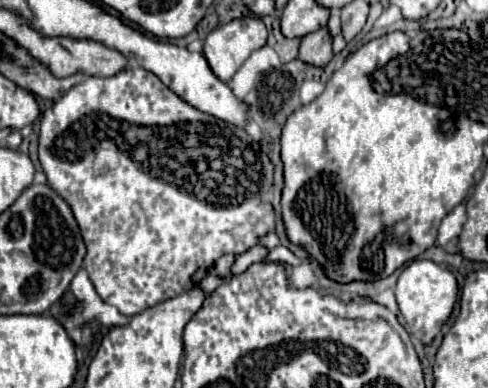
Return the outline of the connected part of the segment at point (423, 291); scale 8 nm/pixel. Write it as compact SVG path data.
M414 260L414 262L410 262L402 270L402 274L398 278L398 284L396 284L396 300L398 300L398 306L400 306L400 314L406 320L408 332L418 342L422 342L424 346L430 346L432 340L440 334L442 326L448 322L448 318L454 310L456 298L458 298L458 280L456 280L456 276L450 270L438 266L432 260Z

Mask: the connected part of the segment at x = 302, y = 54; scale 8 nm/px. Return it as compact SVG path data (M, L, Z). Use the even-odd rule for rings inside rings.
M326 28L310 32L302 38L298 60L316 68L324 68L332 60L332 36Z

